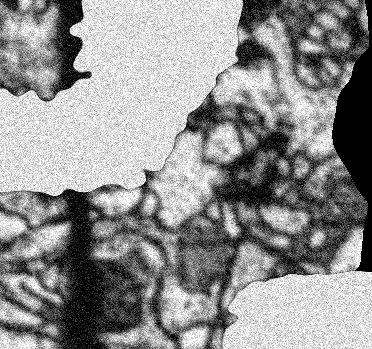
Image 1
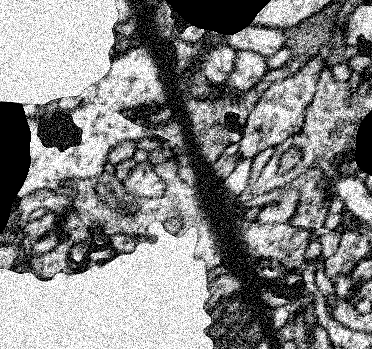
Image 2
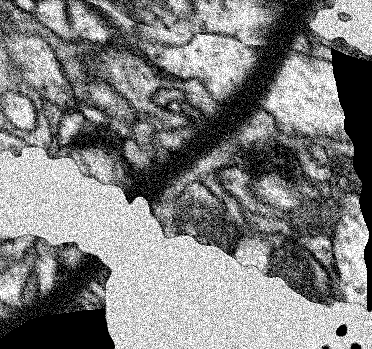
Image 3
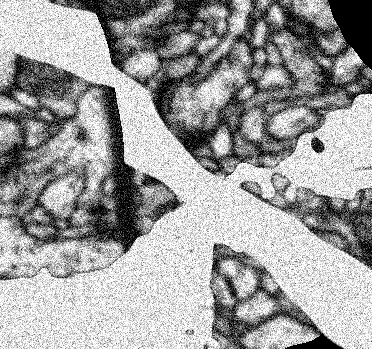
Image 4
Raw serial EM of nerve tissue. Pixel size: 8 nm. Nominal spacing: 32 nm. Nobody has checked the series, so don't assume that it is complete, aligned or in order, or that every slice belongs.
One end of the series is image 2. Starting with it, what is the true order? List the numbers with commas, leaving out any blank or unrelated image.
2, 4, 3, 1

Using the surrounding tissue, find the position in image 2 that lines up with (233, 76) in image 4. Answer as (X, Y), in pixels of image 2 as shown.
(288, 242)

